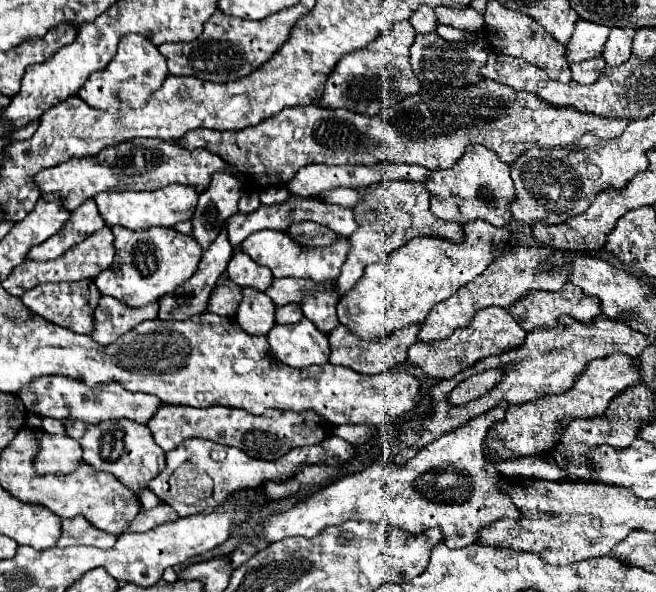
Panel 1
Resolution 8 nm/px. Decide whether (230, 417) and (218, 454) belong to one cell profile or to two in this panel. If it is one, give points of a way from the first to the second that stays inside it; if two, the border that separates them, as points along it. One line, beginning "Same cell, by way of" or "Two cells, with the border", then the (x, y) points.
Two cells, with the border (165, 452), (175, 449), (184, 439), (200, 438), (219, 443), (220, 445), (241, 449), (248, 457), (253, 457), (254, 459), (274, 461)

